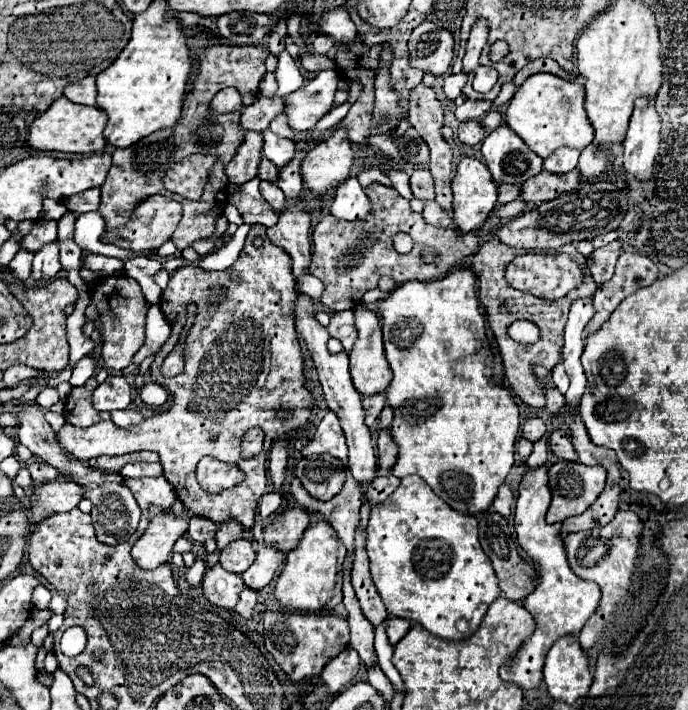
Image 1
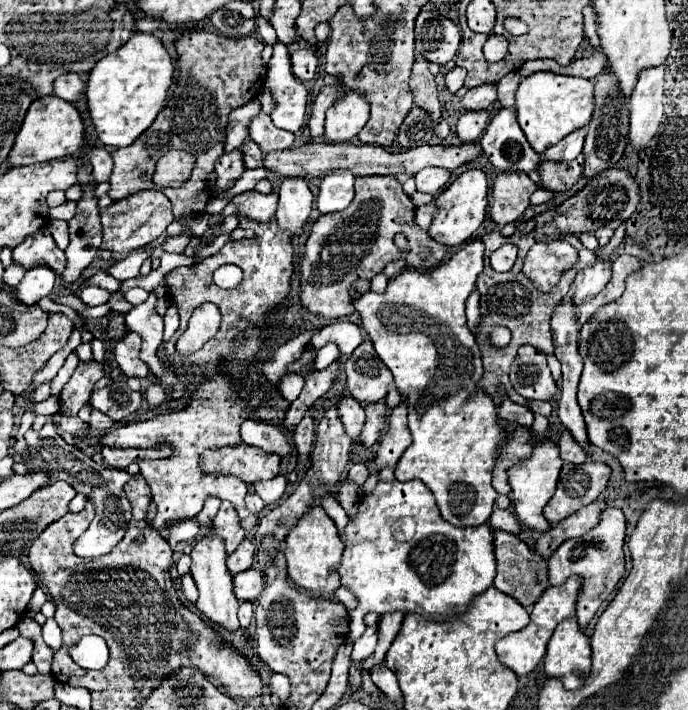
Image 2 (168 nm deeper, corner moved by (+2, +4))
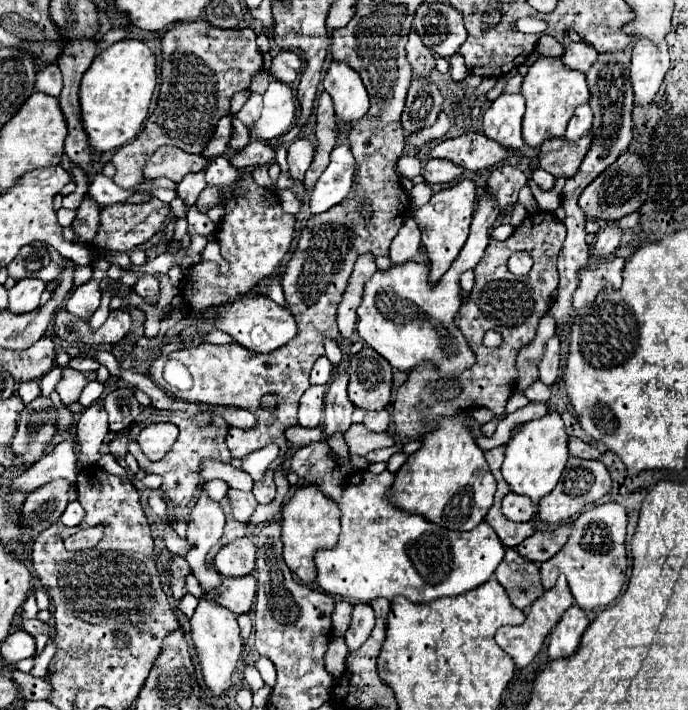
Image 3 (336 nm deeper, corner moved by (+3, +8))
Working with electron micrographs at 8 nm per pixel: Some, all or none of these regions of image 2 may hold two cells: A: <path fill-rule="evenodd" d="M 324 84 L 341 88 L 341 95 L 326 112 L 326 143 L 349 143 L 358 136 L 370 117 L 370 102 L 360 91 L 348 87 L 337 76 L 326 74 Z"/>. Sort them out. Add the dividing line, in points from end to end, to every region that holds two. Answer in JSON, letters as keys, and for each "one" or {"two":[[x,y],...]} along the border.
{"A":"one"}

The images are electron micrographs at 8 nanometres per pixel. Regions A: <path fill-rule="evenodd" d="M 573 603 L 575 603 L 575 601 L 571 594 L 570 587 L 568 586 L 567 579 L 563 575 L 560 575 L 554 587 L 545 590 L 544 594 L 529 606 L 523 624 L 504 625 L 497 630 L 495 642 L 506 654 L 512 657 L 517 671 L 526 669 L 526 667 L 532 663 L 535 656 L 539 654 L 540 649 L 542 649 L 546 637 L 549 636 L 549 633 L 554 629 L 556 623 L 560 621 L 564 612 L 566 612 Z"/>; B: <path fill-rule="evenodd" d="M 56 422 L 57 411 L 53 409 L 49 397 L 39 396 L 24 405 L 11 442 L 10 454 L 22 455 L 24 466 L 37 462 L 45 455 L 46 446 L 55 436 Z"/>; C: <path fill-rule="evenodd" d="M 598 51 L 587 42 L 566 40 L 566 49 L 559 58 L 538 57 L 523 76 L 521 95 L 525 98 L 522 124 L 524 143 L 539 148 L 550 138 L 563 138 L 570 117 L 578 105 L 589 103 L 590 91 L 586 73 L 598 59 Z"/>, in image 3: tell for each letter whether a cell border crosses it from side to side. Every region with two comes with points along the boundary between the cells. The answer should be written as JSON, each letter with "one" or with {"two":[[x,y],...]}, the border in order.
{"A":"one","B":"one","C":{"two":[[560,57],[559,59],[565,67],[585,73]]}}

